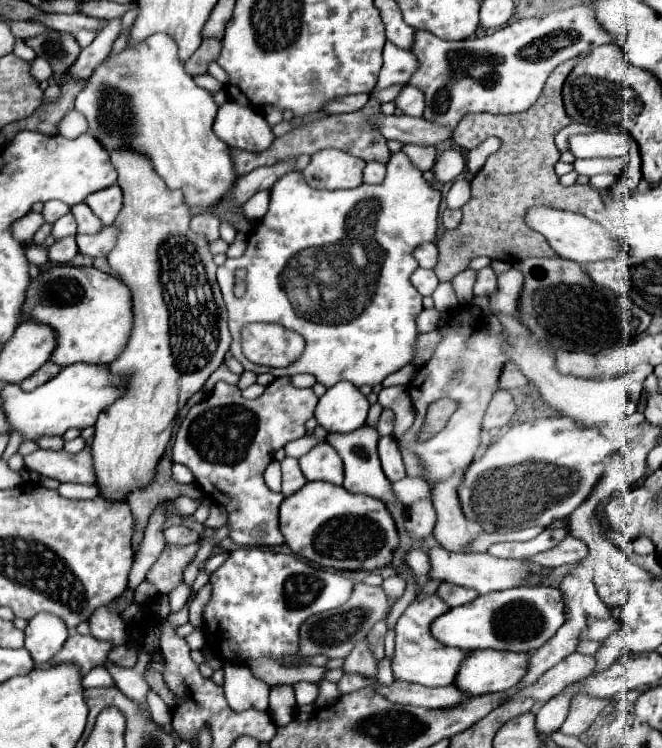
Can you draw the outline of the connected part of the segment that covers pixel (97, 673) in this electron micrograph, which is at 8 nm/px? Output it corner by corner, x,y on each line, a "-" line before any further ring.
105,667
91,669
91,673
87,673
85,679
83,679
85,689
87,687
111,687
111,685
115,687
115,681
113,681
113,677
109,675
109,671

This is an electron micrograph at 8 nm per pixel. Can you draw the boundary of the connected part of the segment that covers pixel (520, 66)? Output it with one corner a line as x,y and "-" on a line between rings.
571,5
565,9
557,9
539,17
519,19
497,29
491,35
463,41
443,41
427,31
417,31
415,41
411,45
411,53
417,57
419,67
411,75
409,85
417,87
425,95
425,113
427,121
443,123
457,127
463,115
467,113
521,113
527,111
541,95
545,79
551,71
563,61
575,59
579,55
587,55
593,47
613,43
613,37
599,25
595,11
589,5

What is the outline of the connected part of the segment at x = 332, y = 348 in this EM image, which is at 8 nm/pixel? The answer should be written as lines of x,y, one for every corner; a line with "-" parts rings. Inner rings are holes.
393,153
391,157
391,163
387,163
387,177
383,183
379,185
359,185
355,189
339,189
339,191
319,191
319,189
311,189
305,181
303,181
303,175
299,171
295,173
289,173
289,177
281,177
273,187
271,187
271,203
269,203
269,211
267,215
259,221
259,225
251,231
249,235
249,243
247,243
247,251
239,257
239,259
227,259
219,269
217,269
217,283
221,287
221,293
223,293
223,299
225,299
225,305
227,305
227,315
229,315
229,331
231,331
231,353
237,361
241,361
241,365
249,371
255,371
255,373
271,373
273,377
291,377
291,375
297,375
297,373
311,373
317,383
325,385
325,387
333,387
335,383
339,381
351,381
353,385
361,387
361,385
369,385
369,387
375,387
375,385
381,385
383,379
391,373
395,373
397,369
401,369
403,365
411,363
413,355
415,355
415,343
417,343
417,325
415,325
415,319
417,315
423,311
423,305
421,305
421,295
419,291
411,285
409,277
411,273
419,267
415,257
411,255
411,251
415,247
419,247
421,243
427,243
427,241
435,241
437,239
437,217
439,217
439,203
441,203
441,193
431,189
427,185
427,181
423,179
423,175
411,165
411,161
407,161
407,155
405,153
-
239,267
245,267
247,269
247,277
245,277
245,295
241,299
237,299
233,295
233,291
229,289
229,285
235,285
235,269
-
249,321
261,321
261,323
277,323
277,325
283,325
287,329
293,329
297,333
301,333
305,337
305,351
303,351
303,357
295,363
291,363
289,367
285,369
273,369
273,367
265,367
265,365
255,365
251,361
247,361
239,349
239,327
243,327
245,323

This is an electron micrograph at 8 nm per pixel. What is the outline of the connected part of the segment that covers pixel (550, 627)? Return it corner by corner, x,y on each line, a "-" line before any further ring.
515,587
495,591
477,597
475,601
453,607
431,623
431,635
445,647
457,647
461,651
495,649
513,653
531,653
549,641
557,629
565,623
563,601
559,589
553,587

